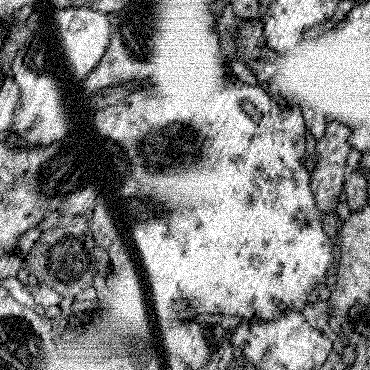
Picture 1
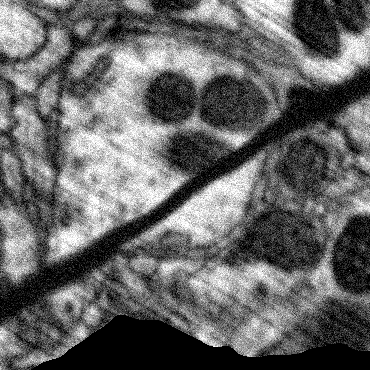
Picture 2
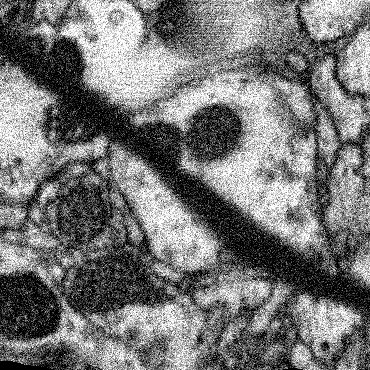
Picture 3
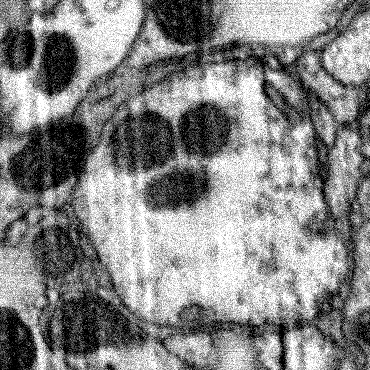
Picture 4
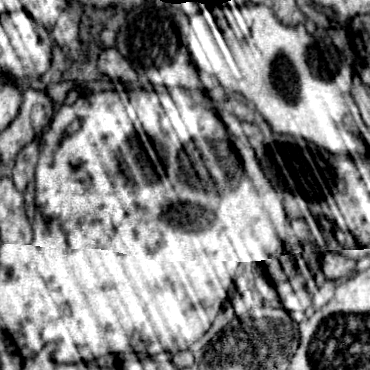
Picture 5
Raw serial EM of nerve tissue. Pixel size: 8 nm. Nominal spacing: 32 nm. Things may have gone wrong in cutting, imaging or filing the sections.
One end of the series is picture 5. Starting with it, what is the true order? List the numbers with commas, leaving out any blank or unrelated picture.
5, 1, 4, 2, 3

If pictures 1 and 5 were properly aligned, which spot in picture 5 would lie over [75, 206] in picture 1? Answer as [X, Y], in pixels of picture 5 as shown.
[300, 211]

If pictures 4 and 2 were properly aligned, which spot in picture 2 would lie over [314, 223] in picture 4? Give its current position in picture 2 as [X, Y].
[72, 205]

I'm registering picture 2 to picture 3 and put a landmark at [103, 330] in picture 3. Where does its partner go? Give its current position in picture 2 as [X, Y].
[290, 287]

